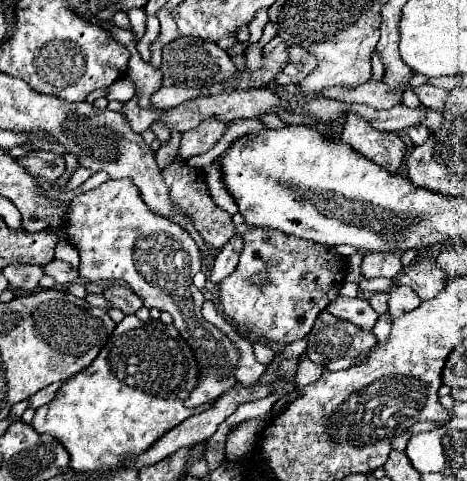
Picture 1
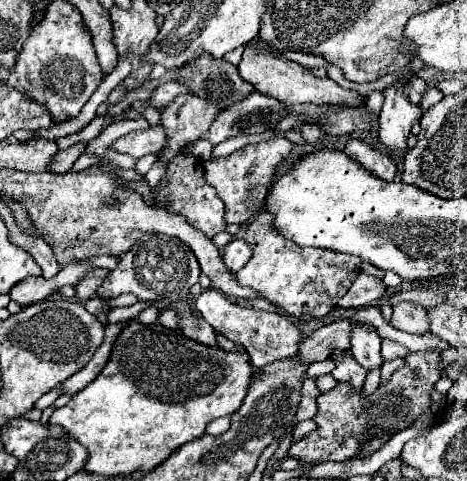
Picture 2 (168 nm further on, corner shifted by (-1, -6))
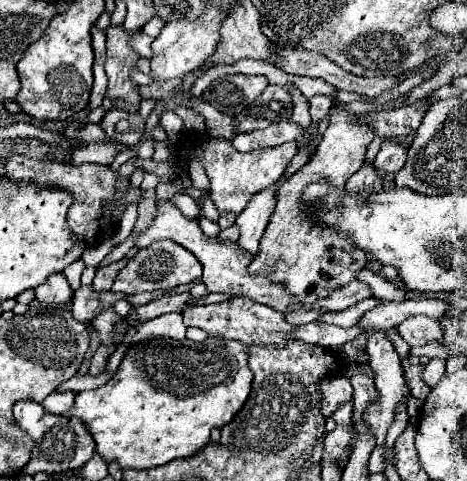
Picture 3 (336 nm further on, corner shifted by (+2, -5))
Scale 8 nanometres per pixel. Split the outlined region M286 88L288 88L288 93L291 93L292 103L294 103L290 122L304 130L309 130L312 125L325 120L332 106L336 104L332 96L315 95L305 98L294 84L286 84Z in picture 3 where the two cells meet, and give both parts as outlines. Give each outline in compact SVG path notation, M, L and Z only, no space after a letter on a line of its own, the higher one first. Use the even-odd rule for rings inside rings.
M286 84L286 88L288 88L288 93L291 93L292 103L294 103L290 122L295 123L300 128L304 128L304 130L309 130L312 125L308 98L305 98L303 93L294 84Z
M315 95L308 98L311 125L316 125L329 116L330 109L336 104L332 96Z

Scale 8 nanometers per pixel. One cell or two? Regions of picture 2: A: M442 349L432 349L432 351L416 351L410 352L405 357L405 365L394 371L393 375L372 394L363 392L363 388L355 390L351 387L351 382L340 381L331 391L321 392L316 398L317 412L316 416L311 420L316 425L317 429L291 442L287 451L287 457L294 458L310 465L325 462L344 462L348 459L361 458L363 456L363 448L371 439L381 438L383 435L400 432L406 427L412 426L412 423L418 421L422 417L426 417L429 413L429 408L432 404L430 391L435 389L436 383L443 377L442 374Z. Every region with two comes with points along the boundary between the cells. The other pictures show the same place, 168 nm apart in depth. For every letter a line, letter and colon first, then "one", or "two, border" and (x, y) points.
A: one

